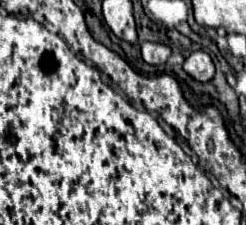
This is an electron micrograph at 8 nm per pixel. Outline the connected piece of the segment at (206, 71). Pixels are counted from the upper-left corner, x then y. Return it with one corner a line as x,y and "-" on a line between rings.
201,50
191,52
191,54
185,58
183,70
185,70
191,78
195,78
195,80
199,80
199,82
209,82
209,80
213,78
213,74
215,74
215,66
213,66
211,56
209,56
207,52
201,52

